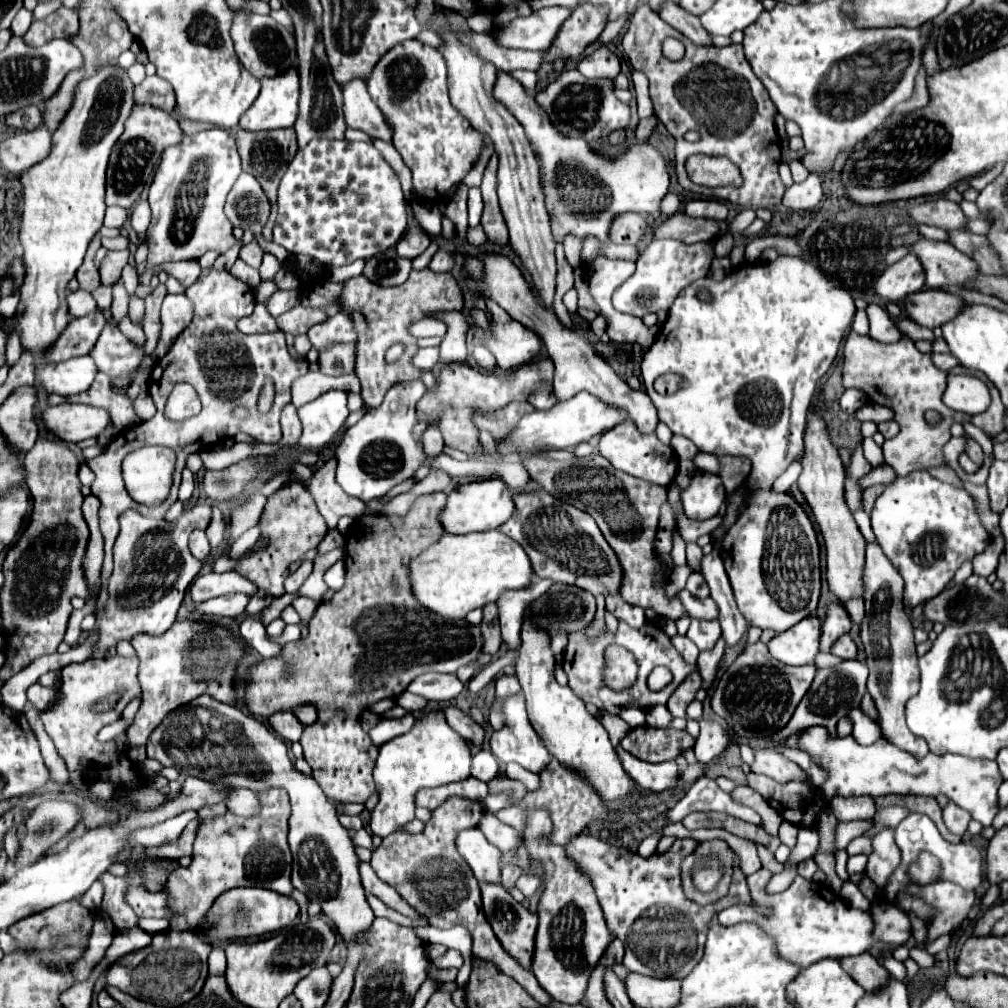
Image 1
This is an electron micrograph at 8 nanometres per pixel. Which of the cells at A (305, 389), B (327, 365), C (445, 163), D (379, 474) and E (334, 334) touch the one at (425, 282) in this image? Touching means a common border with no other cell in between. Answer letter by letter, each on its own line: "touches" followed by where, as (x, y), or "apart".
A: touches (358, 379)
B: touches (355, 356)
C: apart
D: touches (390, 388)
E: touches (353, 323)

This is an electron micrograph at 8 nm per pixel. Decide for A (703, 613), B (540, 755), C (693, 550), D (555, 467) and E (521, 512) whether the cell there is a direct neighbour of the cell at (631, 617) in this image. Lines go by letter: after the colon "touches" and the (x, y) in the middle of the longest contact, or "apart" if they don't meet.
A: apart
B: apart
C: apart
D: touches (630, 602)
E: touches (610, 593)

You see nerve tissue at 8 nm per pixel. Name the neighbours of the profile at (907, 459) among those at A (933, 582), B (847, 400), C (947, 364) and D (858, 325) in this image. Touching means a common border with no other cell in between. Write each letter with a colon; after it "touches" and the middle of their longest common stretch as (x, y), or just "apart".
A: touches (912, 471)
B: touches (860, 391)
C: touches (935, 365)
D: touches (857, 332)

